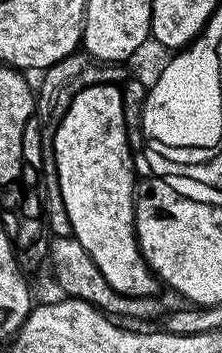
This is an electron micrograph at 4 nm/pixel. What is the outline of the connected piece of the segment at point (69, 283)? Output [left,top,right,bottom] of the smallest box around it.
[48,236,161,321]

